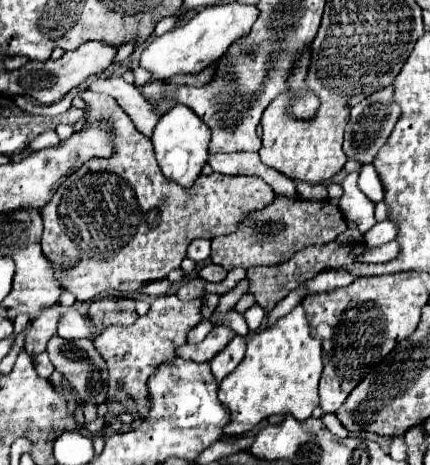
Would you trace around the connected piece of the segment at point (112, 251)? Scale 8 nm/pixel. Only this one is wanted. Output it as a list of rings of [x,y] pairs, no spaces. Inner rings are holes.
[[[83,91],[81,99],[89,107],[87,123],[93,123],[97,119],[109,119],[113,123],[115,155],[109,159],[87,161],[83,169],[75,171],[65,179],[65,183],[57,189],[51,203],[41,209],[41,217],[45,223],[41,241],[43,253],[55,265],[55,275],[61,281],[63,289],[71,291],[77,297],[77,301],[95,301],[99,297],[105,297],[107,291],[131,295],[143,283],[161,281],[169,275],[169,271],[181,267],[181,261],[185,259],[187,247],[193,239],[203,237],[211,241],[221,235],[231,235],[237,231],[237,225],[247,213],[261,211],[273,203],[273,189],[259,177],[227,177],[213,173],[209,177],[201,175],[191,189],[183,189],[181,185],[169,181],[161,173],[155,161],[151,139],[147,139],[143,133],[135,129],[133,121],[117,105],[113,97]]]

